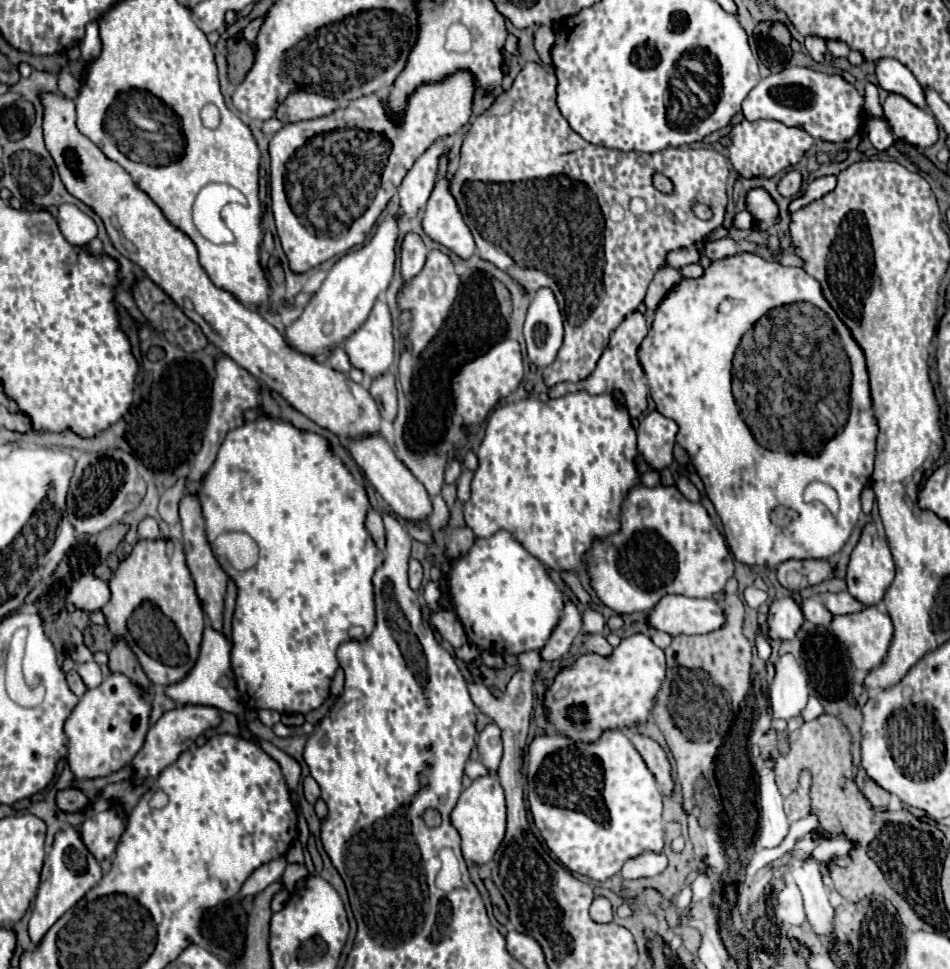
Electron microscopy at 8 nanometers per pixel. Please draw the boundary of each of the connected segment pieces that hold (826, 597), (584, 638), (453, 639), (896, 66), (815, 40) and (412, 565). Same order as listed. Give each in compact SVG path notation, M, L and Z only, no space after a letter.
M848 591L822 593L822 603L832 615L846 615L846 613L856 613L856 611L864 609L864 605L858 603Z
M582 633L580 635L580 643L588 651L594 651L594 653L600 653L600 655L610 655L612 653L610 643L602 635L598 635L598 633Z
M436 609L434 615L432 615L432 625L440 631L440 635L454 647L462 647L466 643L466 633L456 617L454 611L440 611Z
M884 57L884 59L876 61L874 73L876 73L880 89L884 89L888 93L904 95L908 101L912 101L914 105L918 105L922 109L926 107L922 85L916 81L916 77L904 65L900 65L900 61Z
M806 37L804 47L810 51L810 57L818 63L824 63L826 57L826 41L822 37Z
M410 558L408 563L408 576L409 576L409 585L418 591L420 589L420 581L422 581L422 565L420 561Z

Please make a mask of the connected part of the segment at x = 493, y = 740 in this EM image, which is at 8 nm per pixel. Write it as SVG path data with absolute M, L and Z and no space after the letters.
M496 723L486 725L476 739L476 749L480 755L482 765L486 765L488 771L496 771L502 759L502 737Z

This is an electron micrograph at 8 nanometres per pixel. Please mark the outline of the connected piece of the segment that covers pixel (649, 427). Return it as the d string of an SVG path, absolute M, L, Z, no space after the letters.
M652 411L636 429L638 433L638 453L656 471L672 465L672 447L678 433L678 425L666 419L658 411Z

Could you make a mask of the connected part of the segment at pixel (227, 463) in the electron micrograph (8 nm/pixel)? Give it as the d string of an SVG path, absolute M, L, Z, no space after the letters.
M260 415L256 421L248 421L242 427L232 429L226 435L226 439L220 445L220 451L216 455L216 461L214 461L212 469L204 475L202 485L196 491L196 495L200 499L202 515L204 515L204 521L206 521L206 539L210 543L213 543L220 533L244 531L260 547L258 563L254 567L246 569L246 571L236 571L226 561L220 561L222 569L228 573L228 577L238 587L236 609L234 609L234 617L232 617L232 671L234 671L234 679L236 679L240 699L244 699L242 703L246 707L252 707L252 709L272 709L272 711L278 711L278 713L302 713L302 715L318 709L326 701L326 697L330 695L330 683L332 683L332 677L338 669L336 649L338 649L340 643L350 641L348 627L350 625L362 625L364 631L372 633L372 629L376 625L374 597L372 597L372 575L374 575L376 567L382 565L384 555L378 551L370 533L364 527L364 519L366 519L366 513L370 509L366 489L354 481L354 477L348 471L344 459L330 445L330 441L326 437L322 437L318 433L310 433L310 431L300 431L288 421L272 419L270 415Z

